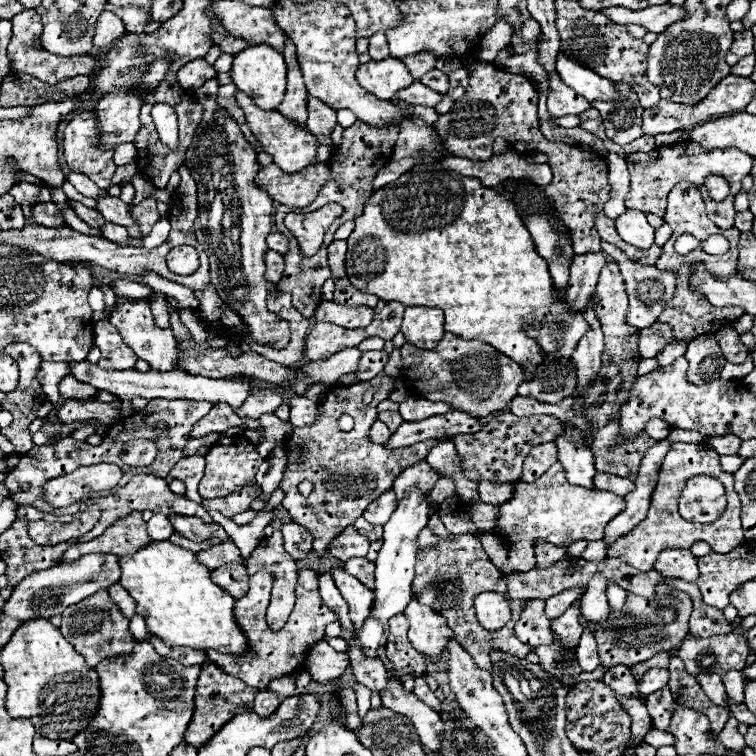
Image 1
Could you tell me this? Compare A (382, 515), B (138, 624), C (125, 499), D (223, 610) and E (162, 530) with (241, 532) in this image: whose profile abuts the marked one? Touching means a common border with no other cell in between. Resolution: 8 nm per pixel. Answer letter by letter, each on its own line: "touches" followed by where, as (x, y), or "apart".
A: apart
B: apart
C: touches (211, 517)
D: apart
E: apart

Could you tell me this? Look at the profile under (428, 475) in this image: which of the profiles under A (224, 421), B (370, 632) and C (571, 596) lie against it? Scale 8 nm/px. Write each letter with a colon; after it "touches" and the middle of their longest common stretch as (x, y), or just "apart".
A: apart
B: touches (414, 487)
C: apart

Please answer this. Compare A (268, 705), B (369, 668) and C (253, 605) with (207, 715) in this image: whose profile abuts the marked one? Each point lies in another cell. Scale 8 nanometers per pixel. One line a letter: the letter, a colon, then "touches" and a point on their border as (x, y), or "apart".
A: touches (254, 699)
B: apart
C: touches (233, 675)

